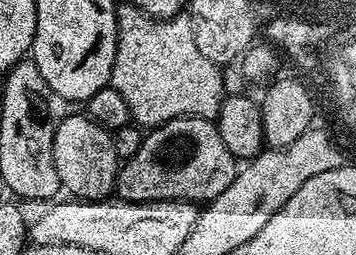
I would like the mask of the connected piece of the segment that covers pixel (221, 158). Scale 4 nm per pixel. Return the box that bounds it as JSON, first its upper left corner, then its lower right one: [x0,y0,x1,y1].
[114,116,237,204]

